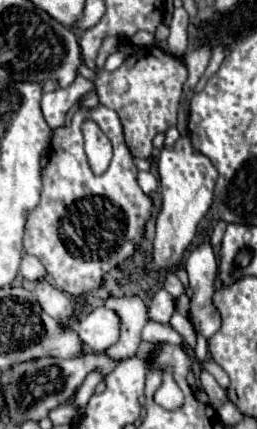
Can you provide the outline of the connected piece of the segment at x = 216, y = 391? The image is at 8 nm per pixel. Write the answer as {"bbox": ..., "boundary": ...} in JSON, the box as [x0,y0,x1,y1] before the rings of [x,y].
{"bbox":[200,370,228,410],"boundary":[[[202,370],[202,374],[200,374],[200,388],[208,394],[208,404],[210,404],[214,410],[220,410],[220,406],[228,402],[226,390],[224,390],[224,388],[214,380],[214,376],[210,376],[206,370]]]}

